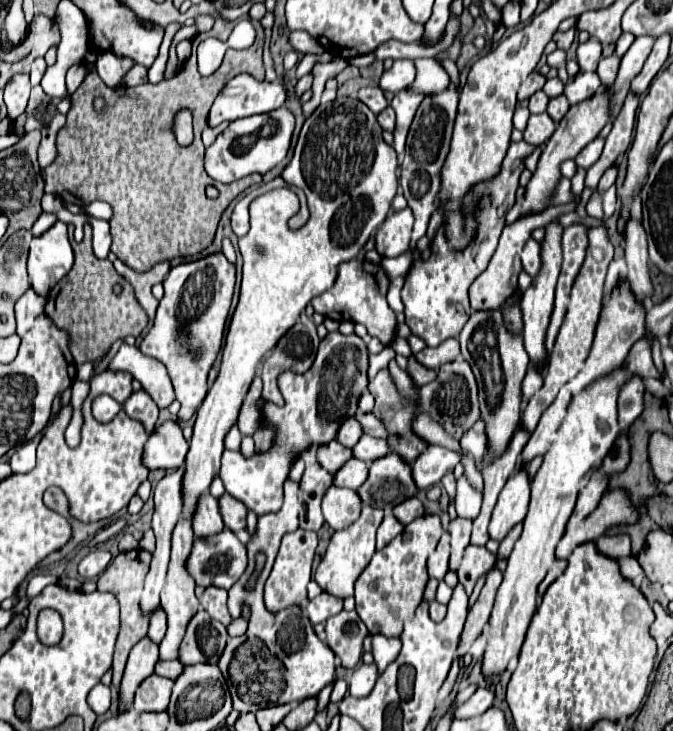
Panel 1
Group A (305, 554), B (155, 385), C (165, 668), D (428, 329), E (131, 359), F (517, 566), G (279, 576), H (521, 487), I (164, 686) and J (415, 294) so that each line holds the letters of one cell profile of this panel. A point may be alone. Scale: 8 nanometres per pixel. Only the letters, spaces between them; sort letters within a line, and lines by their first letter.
A G
B E
C
D J
F
H
I

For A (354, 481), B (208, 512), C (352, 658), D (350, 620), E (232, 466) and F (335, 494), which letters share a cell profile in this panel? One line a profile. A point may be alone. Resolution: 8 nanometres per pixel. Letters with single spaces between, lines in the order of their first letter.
A
B
C D
E
F

